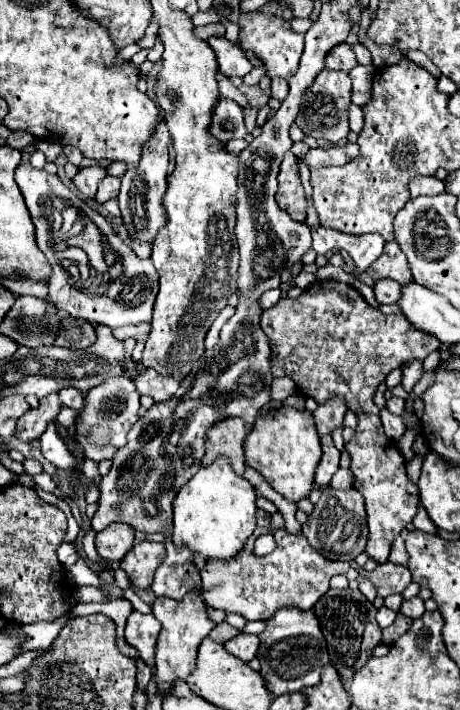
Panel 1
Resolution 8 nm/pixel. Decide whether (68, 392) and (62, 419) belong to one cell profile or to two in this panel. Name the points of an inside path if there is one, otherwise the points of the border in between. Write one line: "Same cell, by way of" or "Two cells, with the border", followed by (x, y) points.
Two cells, with the border (62, 406), (70, 407), (71, 409), (73, 409), (73, 411), (76, 411), (78, 414)

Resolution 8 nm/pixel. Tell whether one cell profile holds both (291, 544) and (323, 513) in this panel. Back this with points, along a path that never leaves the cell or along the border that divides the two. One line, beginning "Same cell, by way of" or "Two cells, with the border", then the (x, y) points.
Two cells, with the border (302, 534), (304, 538), (307, 538), (311, 547), (314, 547), (315, 551), (318, 551), (323, 557), (333, 561), (349, 562)

